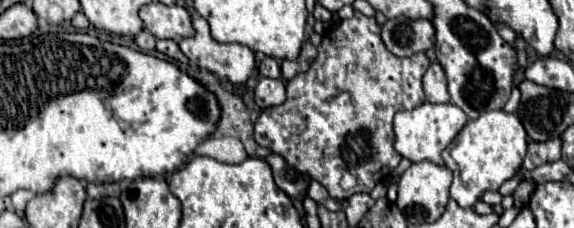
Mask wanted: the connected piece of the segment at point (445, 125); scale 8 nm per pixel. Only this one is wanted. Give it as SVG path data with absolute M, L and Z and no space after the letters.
M422 103L416 109L396 113L396 117L394 117L394 135L396 135L394 147L402 157L406 157L414 163L428 159L436 165L442 165L442 157L440 157L442 151L454 141L454 137L460 133L460 129L466 123L468 123L466 113L452 103L442 103L442 105Z

